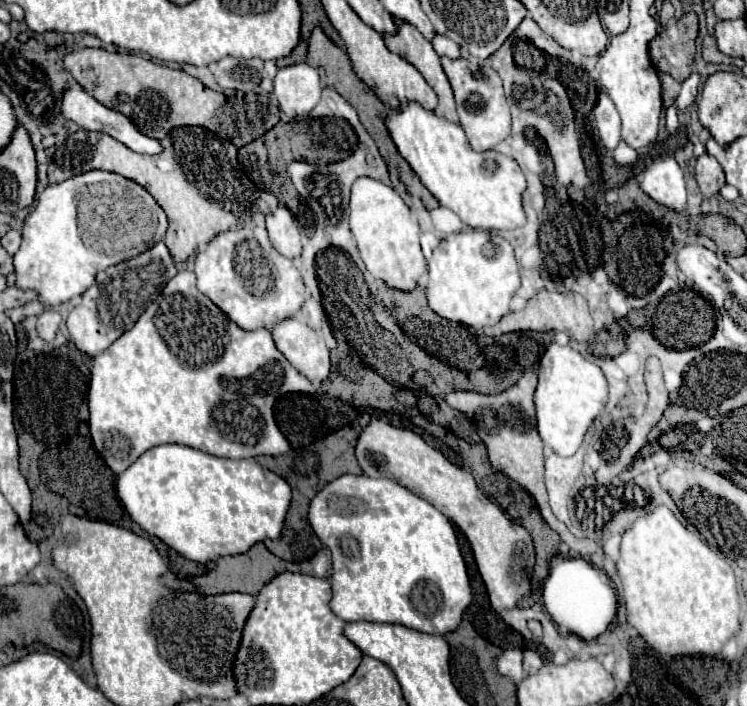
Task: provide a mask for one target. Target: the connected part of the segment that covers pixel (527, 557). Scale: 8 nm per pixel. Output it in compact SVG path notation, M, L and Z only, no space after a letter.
M373 419L361 433L355 449L357 461L369 477L391 477L411 493L423 497L445 517L449 517L469 539L475 553L479 573L485 581L491 607L501 613L513 609L517 601L529 593L529 583L535 565L535 551L531 535L517 523L513 523L489 497L485 497L473 475L451 461L447 461L437 449L429 447L419 435L409 429L397 429L389 423Z

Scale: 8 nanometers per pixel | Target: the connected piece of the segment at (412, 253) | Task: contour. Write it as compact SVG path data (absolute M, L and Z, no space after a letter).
M369 177L357 179L351 189L349 221L367 271L393 289L413 291L419 277L427 271L427 263L419 245L419 225L395 189Z

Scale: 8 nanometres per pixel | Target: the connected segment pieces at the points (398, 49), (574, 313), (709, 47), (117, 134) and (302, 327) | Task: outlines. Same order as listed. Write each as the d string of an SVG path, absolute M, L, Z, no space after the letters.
M397 19L395 23L397 23L397 33L383 37L387 49L403 57L407 63L411 63L425 77L425 81L433 87L433 91L439 97L437 113L451 123L459 123L451 85L447 81L447 75L441 67L439 55L435 53L431 41L427 41L413 25L401 23Z
M549 291L537 293L533 299L529 299L529 303L523 311L509 313L497 325L485 327L483 331L489 337L499 337L499 335L511 333L511 331L563 331L575 341L591 341L591 337L595 335L587 301L581 295L577 295L577 293L549 293Z
M707 35L707 37L703 39L703 59L705 59L707 63L731 63L731 59L717 49L713 35Z
M75 83L73 87L69 87L69 89L65 91L65 95L63 95L63 115L65 115L67 119L79 123L79 125L81 125L83 129L87 129L87 131L99 131L99 133L111 135L113 139L117 139L119 143L123 143L125 147L129 147L129 149L135 151L135 153L155 155L155 153L161 153L161 151L163 151L163 147L161 147L161 143L159 143L157 139L151 139L151 137L139 133L139 131L133 127L133 123L131 123L125 115L121 115L121 113L117 113L117 111L113 111L113 109L103 107L103 105L101 105L99 101L95 101L89 93L85 93L83 87L77 85L77 83Z
M293 317L277 323L273 341L285 359L309 381L321 383L329 377L331 361L325 339L299 319Z

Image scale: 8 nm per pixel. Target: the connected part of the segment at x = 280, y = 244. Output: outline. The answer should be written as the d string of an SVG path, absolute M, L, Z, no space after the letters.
M279 205L273 213L267 215L267 233L277 253L289 259L301 255L301 233L285 205Z

